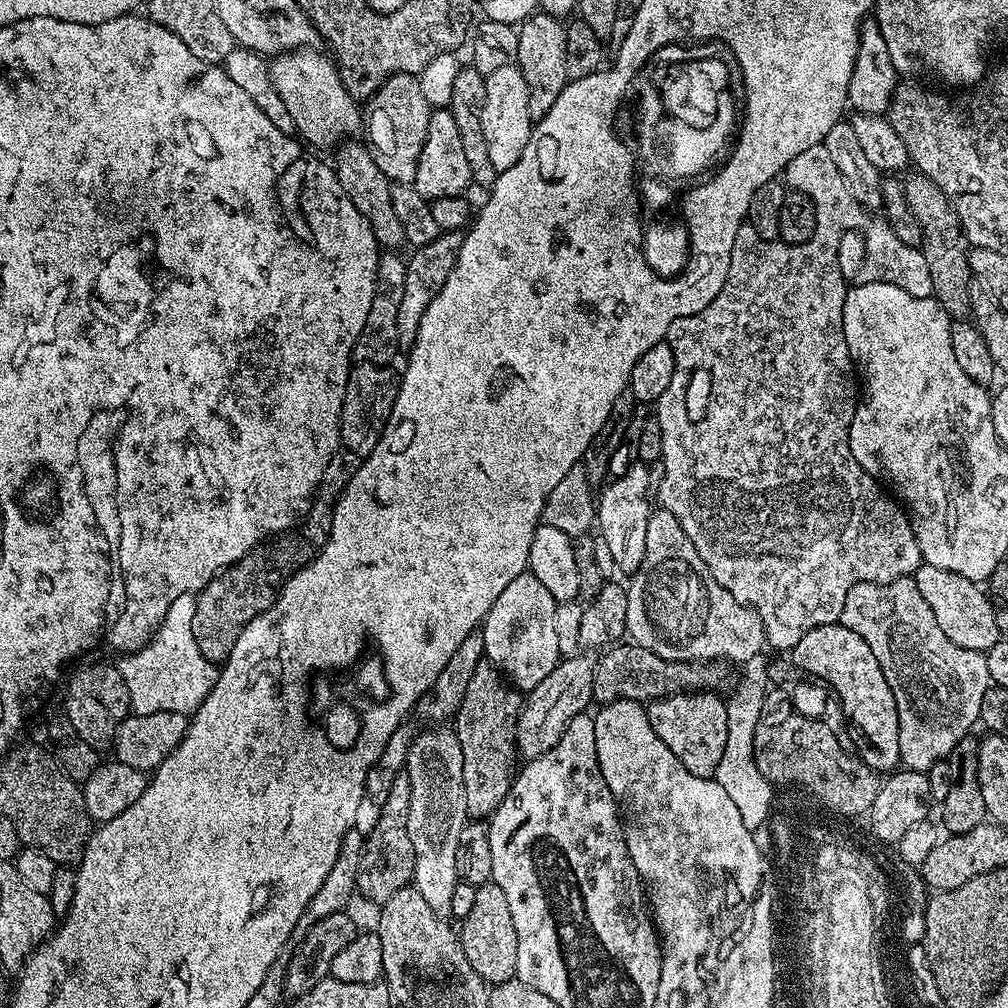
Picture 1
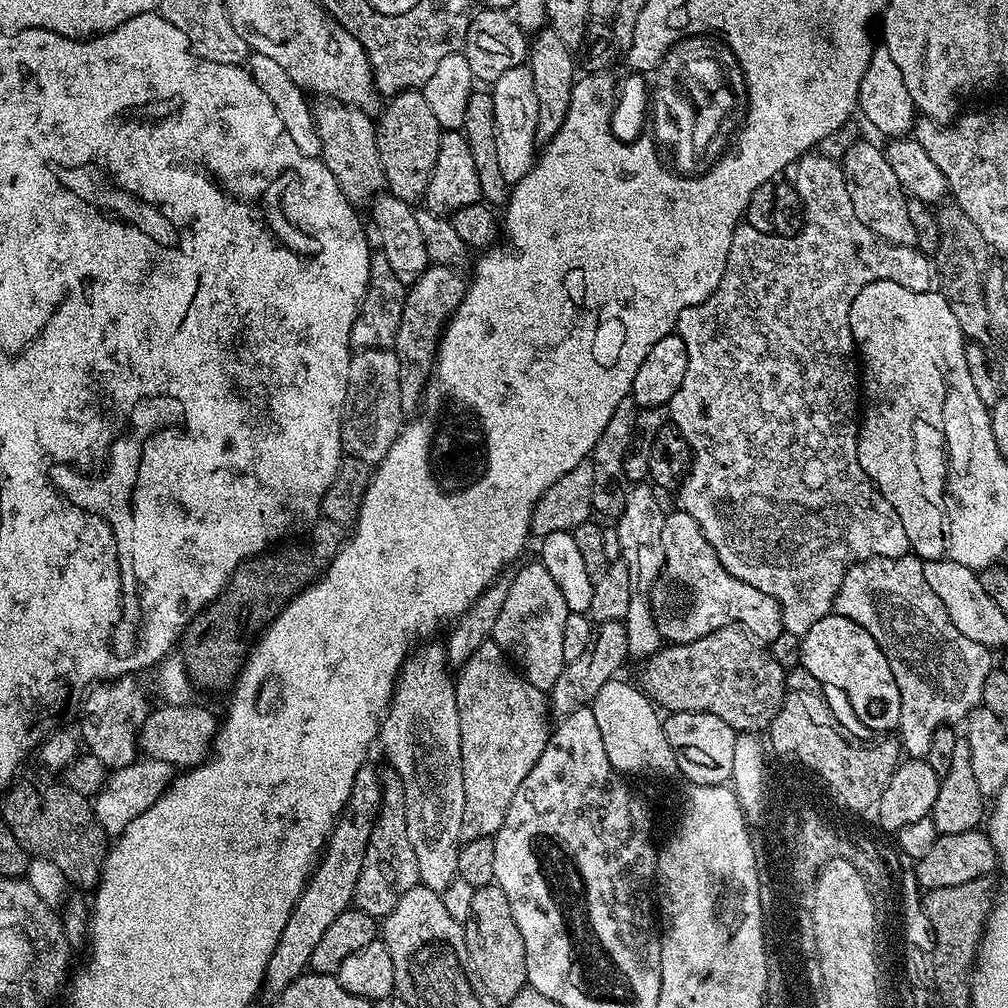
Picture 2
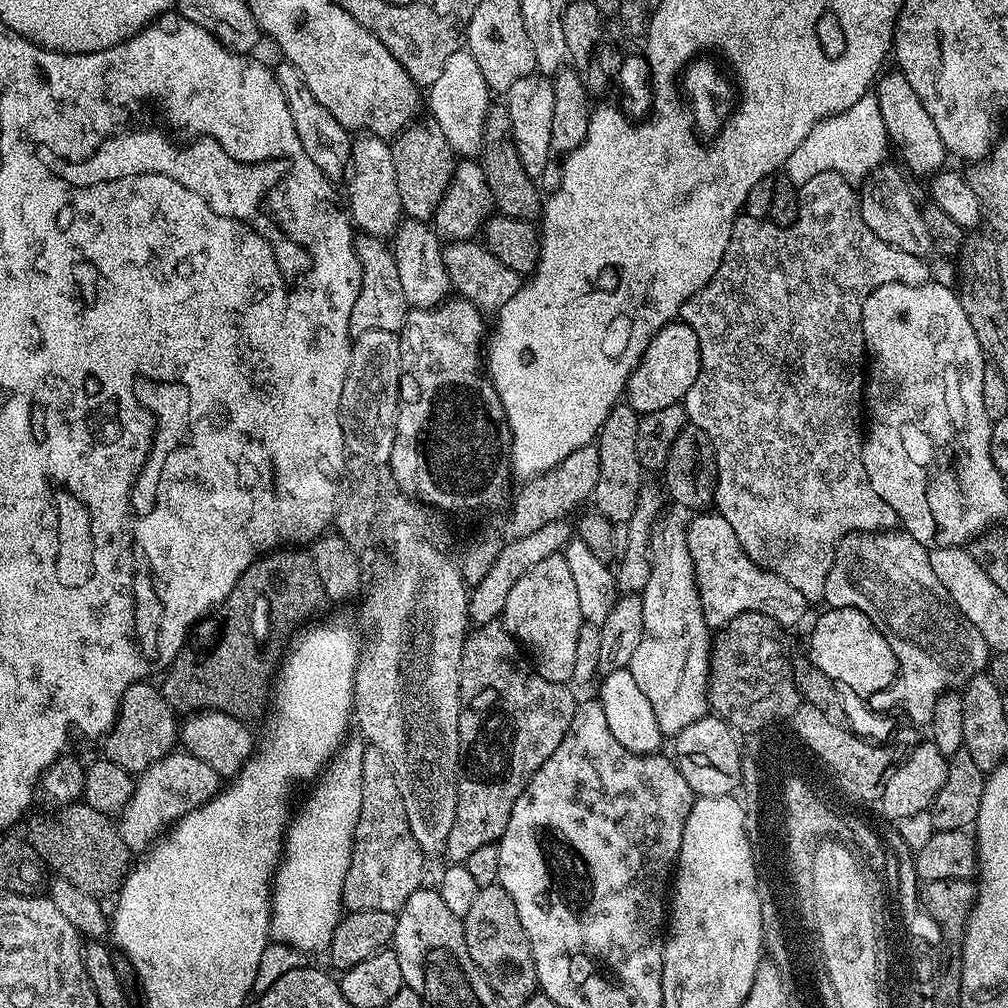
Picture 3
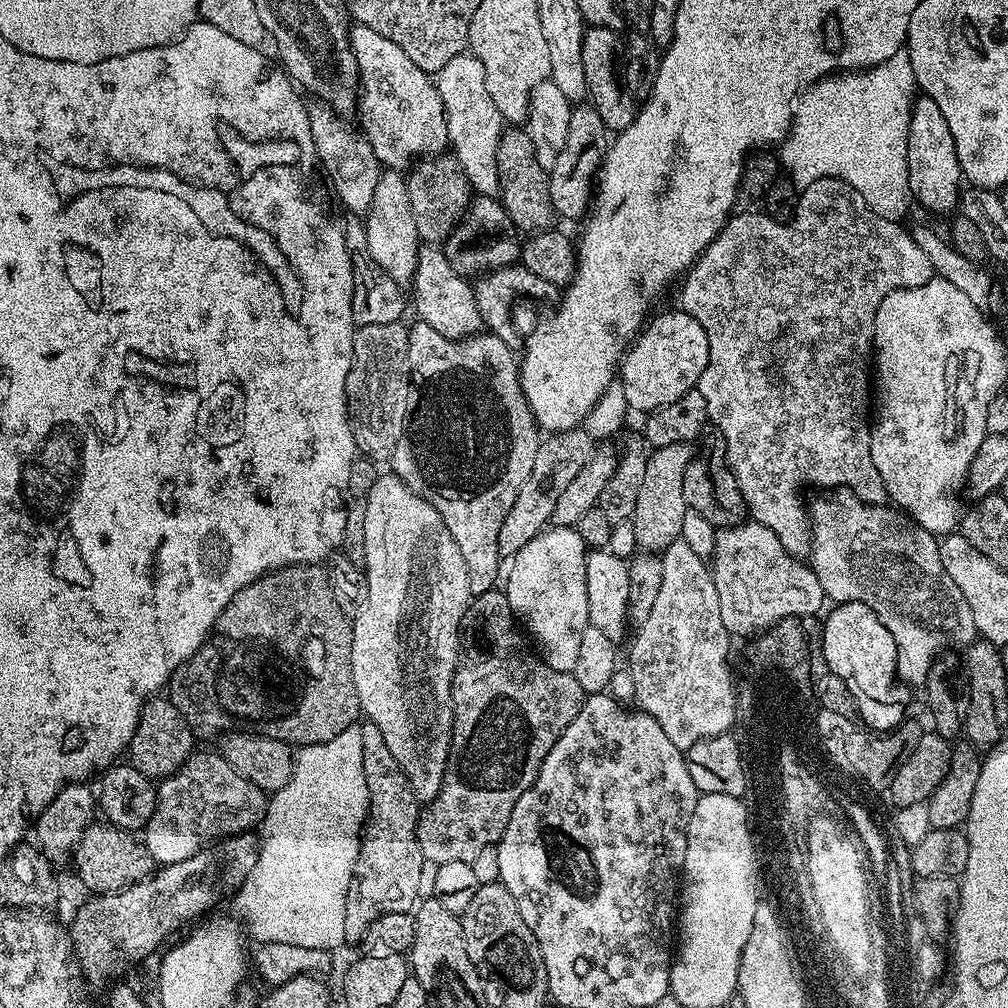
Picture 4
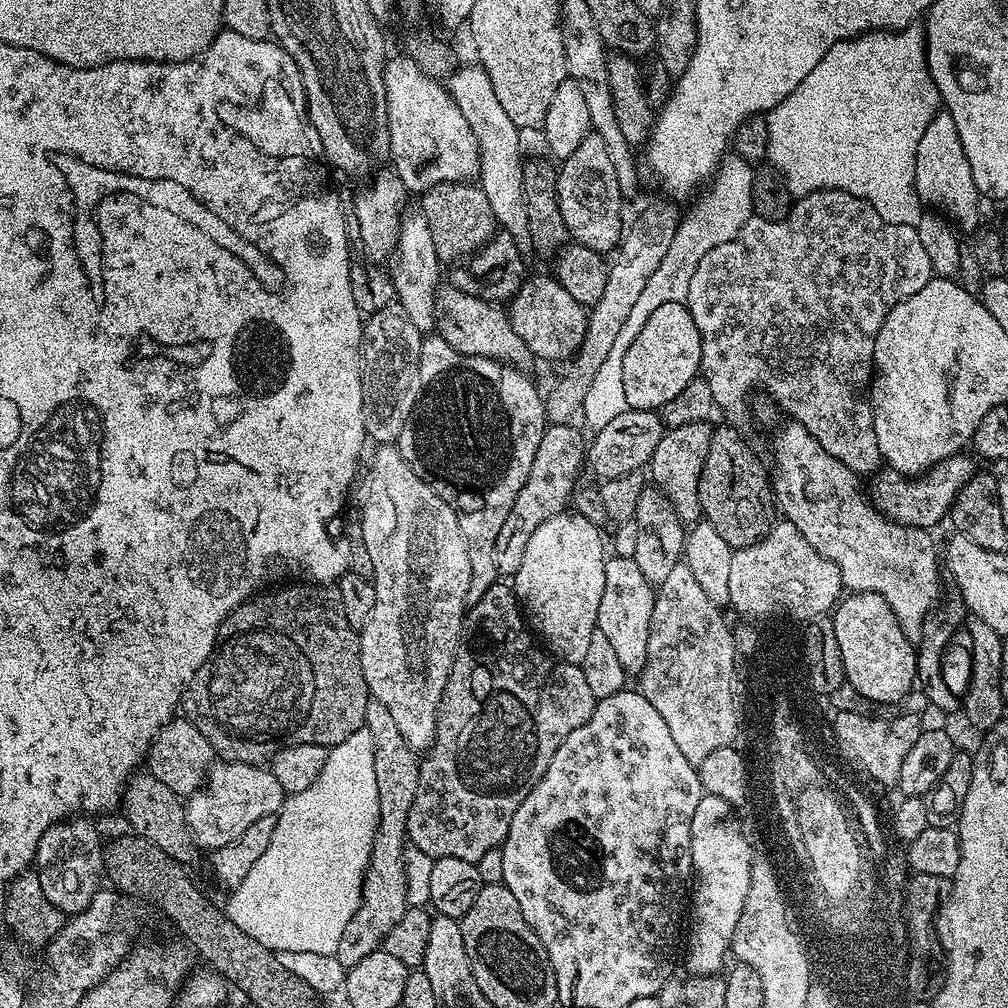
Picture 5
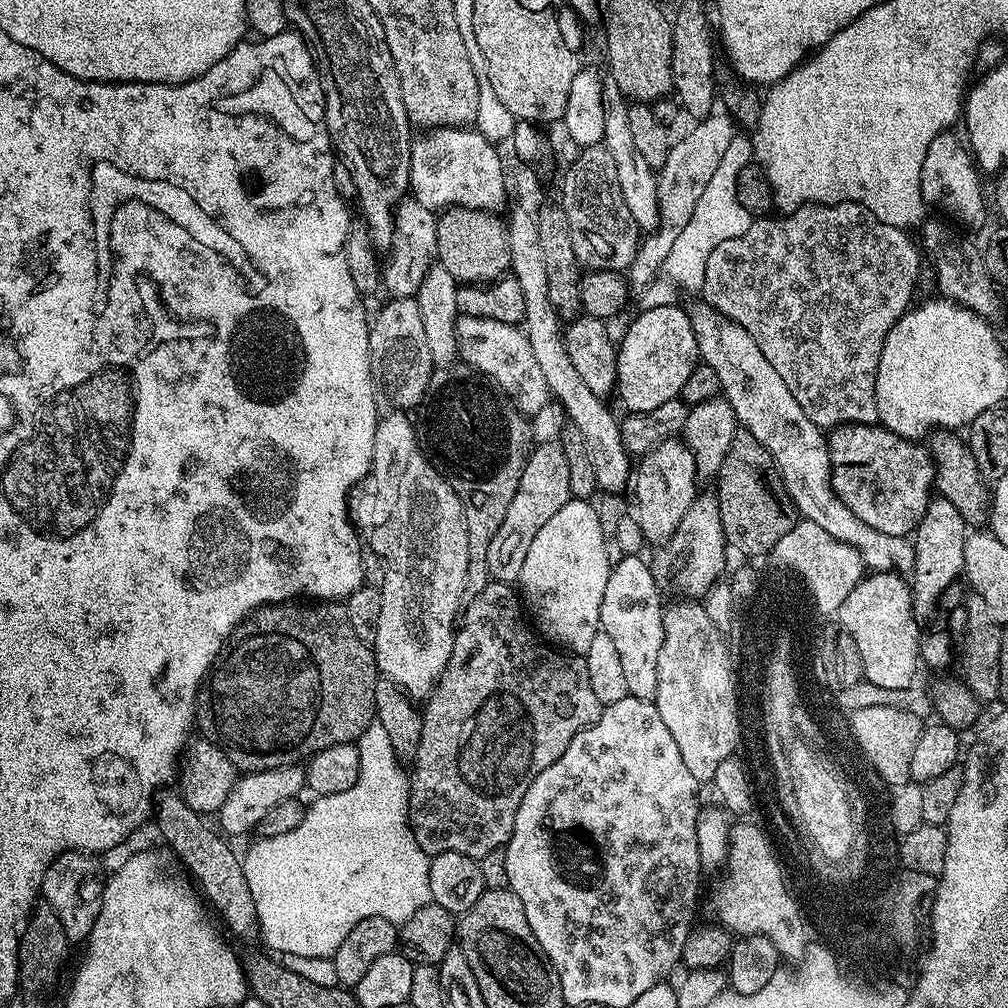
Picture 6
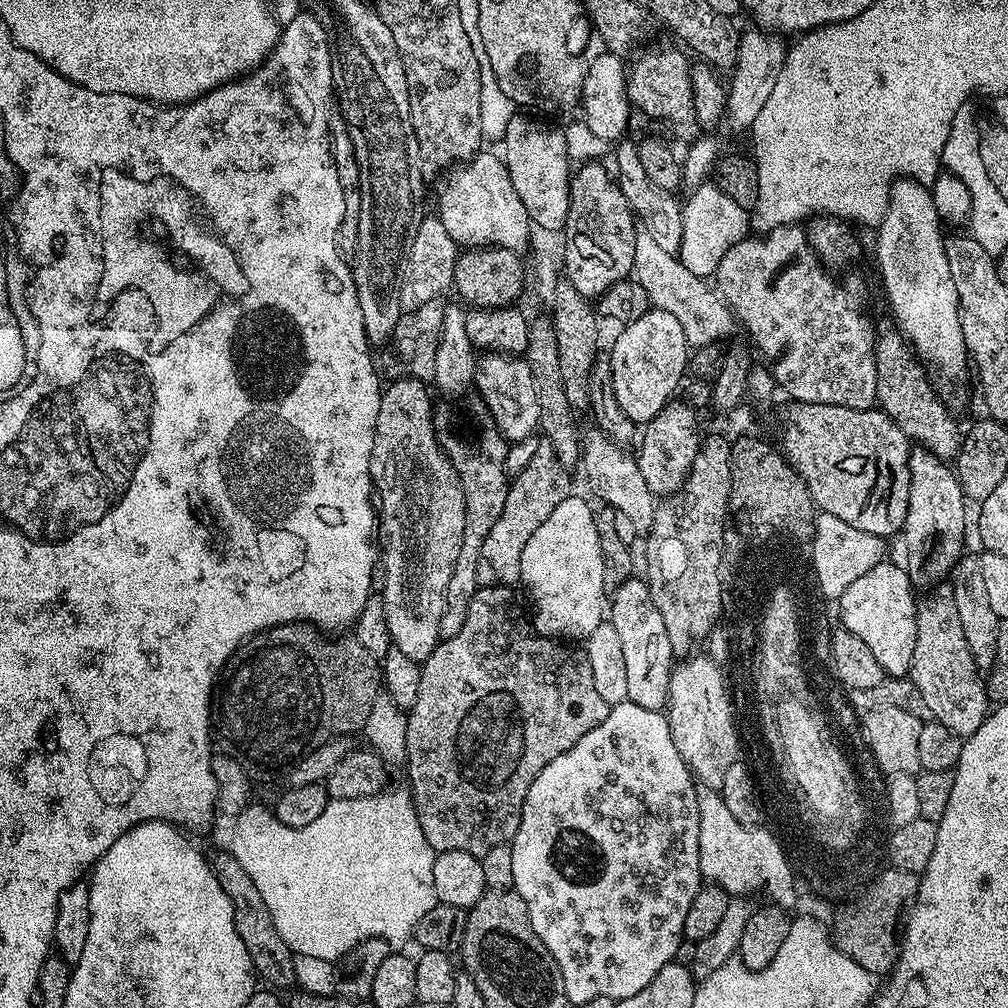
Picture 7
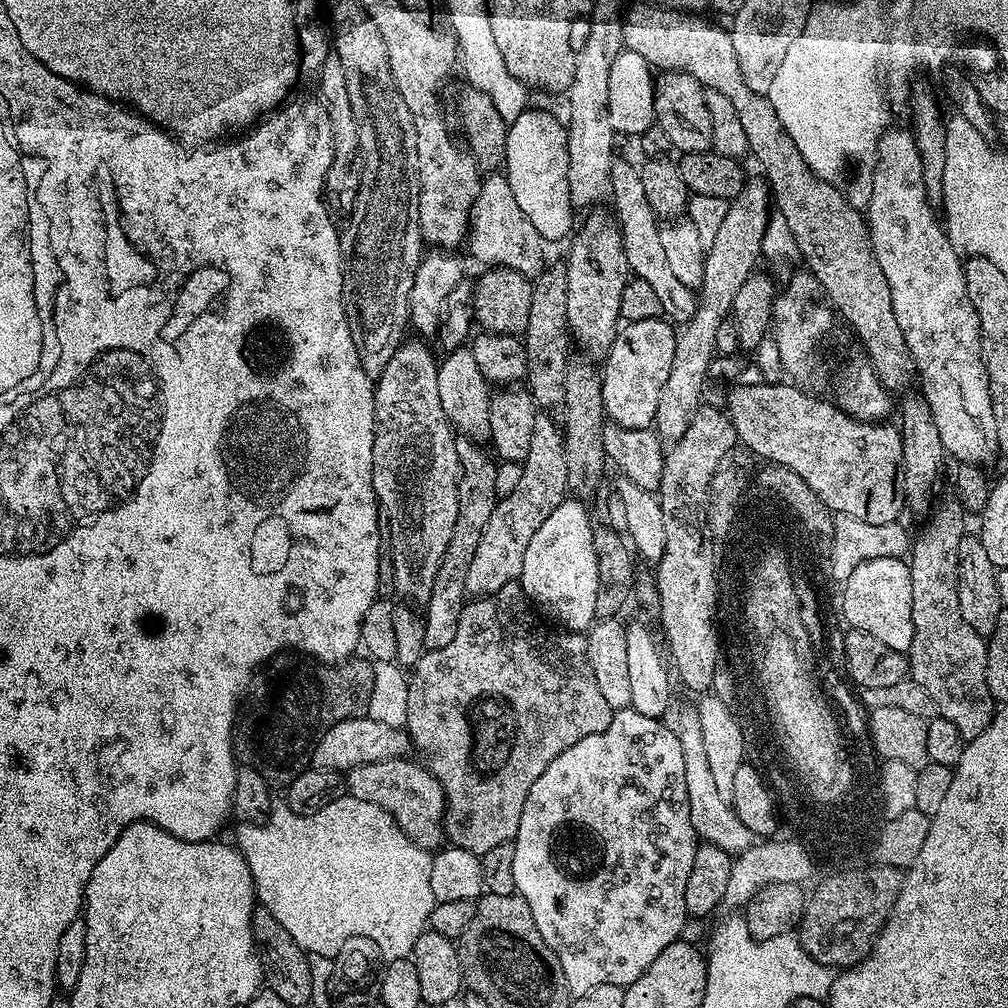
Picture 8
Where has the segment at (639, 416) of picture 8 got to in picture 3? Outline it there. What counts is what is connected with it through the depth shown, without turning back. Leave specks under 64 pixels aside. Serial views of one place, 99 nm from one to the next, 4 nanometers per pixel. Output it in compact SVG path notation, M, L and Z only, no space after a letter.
M673 322L658 330L646 346L644 357L632 371L626 389L626 403L639 414L665 409L683 401L686 390L694 386L694 378L698 378L700 369L700 351L698 350L698 334L690 330L683 322Z

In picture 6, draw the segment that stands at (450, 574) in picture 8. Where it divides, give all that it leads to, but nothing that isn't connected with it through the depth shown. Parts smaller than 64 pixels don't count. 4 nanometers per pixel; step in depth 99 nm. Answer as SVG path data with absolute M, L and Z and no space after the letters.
M463 362L437 367L429 375L423 395L424 401L421 402L420 409L418 404L414 412L416 437L424 455L442 473L462 502L470 546L464 600L470 601L478 594L482 594L482 590L490 583L486 550L490 550L490 542L494 542L494 534L498 534L498 526L502 526L502 518L506 518L506 510L510 510L514 490L518 490L518 478L522 478L526 453L530 448L530 420L512 405L512 401L488 377L480 375L476 369L468 367Z

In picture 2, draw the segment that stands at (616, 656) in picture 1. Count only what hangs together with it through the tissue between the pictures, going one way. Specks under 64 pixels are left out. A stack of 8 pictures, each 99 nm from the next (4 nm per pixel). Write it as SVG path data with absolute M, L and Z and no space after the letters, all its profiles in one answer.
M729 626L714 630L689 644L669 643L641 663L644 665L640 668L638 687L665 713L705 712L722 718L722 722L726 722L726 726L730 726L738 734L759 733L759 728L764 730L771 725L776 712L784 704L786 668L751 639L755 640L743 627Z

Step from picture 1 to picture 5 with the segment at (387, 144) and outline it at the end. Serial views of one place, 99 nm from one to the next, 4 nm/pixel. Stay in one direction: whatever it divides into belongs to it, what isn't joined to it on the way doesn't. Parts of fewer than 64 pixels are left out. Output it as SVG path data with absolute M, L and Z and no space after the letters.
M475 183L439 184L429 188L419 200L419 215L424 216L426 226L430 226L430 238L434 238L434 250L442 262L459 261L460 252L477 252L498 231L494 210L490 210L490 201Z

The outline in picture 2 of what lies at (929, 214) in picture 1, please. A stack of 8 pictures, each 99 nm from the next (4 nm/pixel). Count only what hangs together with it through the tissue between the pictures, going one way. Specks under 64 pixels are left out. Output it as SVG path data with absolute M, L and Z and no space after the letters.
M954 202L945 203L936 212L936 221L940 231L940 245L934 253L934 267L939 291L946 298L954 318L958 318L958 326L964 331L965 337L989 350L995 349L995 344L1001 343L1002 337L992 319L990 303L984 297L983 272L988 264L990 246L986 238L982 238L982 230L978 230L973 220Z

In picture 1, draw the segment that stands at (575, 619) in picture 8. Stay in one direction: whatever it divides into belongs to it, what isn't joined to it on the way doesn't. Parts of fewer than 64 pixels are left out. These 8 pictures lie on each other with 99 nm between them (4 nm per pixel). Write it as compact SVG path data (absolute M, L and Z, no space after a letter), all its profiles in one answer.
M526 571L498 594L498 602L490 606L484 619L482 633L487 663L500 669L521 693L527 694L538 686L562 659L554 627L557 603L550 590L546 590L532 572Z

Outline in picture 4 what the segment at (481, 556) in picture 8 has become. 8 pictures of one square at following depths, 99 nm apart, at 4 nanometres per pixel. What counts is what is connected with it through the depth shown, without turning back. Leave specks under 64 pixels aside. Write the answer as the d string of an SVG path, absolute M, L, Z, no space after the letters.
M583 427L571 428L569 432L558 432L541 439L540 449L534 454L534 470L530 470L530 478L526 478L522 490L518 490L518 498L514 498L514 506L510 506L510 514L506 514L506 522L502 522L502 531L498 533L498 550L501 557L516 556L518 550L522 550L522 546L526 546L526 542L530 542L539 532L543 532L549 527L558 498L561 497L570 482L577 477L578 472L586 466L593 449L594 441L590 438L590 434L584 432Z

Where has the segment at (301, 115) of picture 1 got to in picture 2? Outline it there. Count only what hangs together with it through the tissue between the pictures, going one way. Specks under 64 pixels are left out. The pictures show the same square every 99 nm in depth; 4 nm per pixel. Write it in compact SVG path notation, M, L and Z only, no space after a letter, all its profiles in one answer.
M324 102L321 108L315 109L316 132L320 136L320 151L324 165L334 174L342 194L353 206L367 205L377 194L385 191L384 171L382 170L382 158L378 154L378 142L376 141L376 124L369 113L360 108L353 108L350 104L337 104Z

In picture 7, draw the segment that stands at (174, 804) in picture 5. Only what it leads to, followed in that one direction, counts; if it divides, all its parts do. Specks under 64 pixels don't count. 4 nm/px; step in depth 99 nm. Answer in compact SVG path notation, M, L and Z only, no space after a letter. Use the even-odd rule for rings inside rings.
M224 850L214 856L216 877L222 882L234 906L234 926L238 930L238 938L242 938L242 946L246 946L250 954L250 962L256 967L257 977L264 980L265 985L273 989L291 989L296 984L293 952L286 942L282 942L282 934L278 934L278 926L274 926L274 918L270 918L270 910L266 910L266 902L262 902L262 894L258 894L258 886L250 879L250 874L238 866L231 851ZM273 984L273 985L272 985Z

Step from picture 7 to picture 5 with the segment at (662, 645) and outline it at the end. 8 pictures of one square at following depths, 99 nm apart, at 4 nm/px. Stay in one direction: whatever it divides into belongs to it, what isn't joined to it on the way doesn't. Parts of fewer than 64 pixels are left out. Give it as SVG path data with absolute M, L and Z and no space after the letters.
M612 554L604 561L605 585L602 586L602 602L598 605L597 629L606 634L610 647L622 662L622 670L629 677L639 677L646 666L646 642L650 642L650 618L654 614L656 593L646 580L638 563L630 557Z

